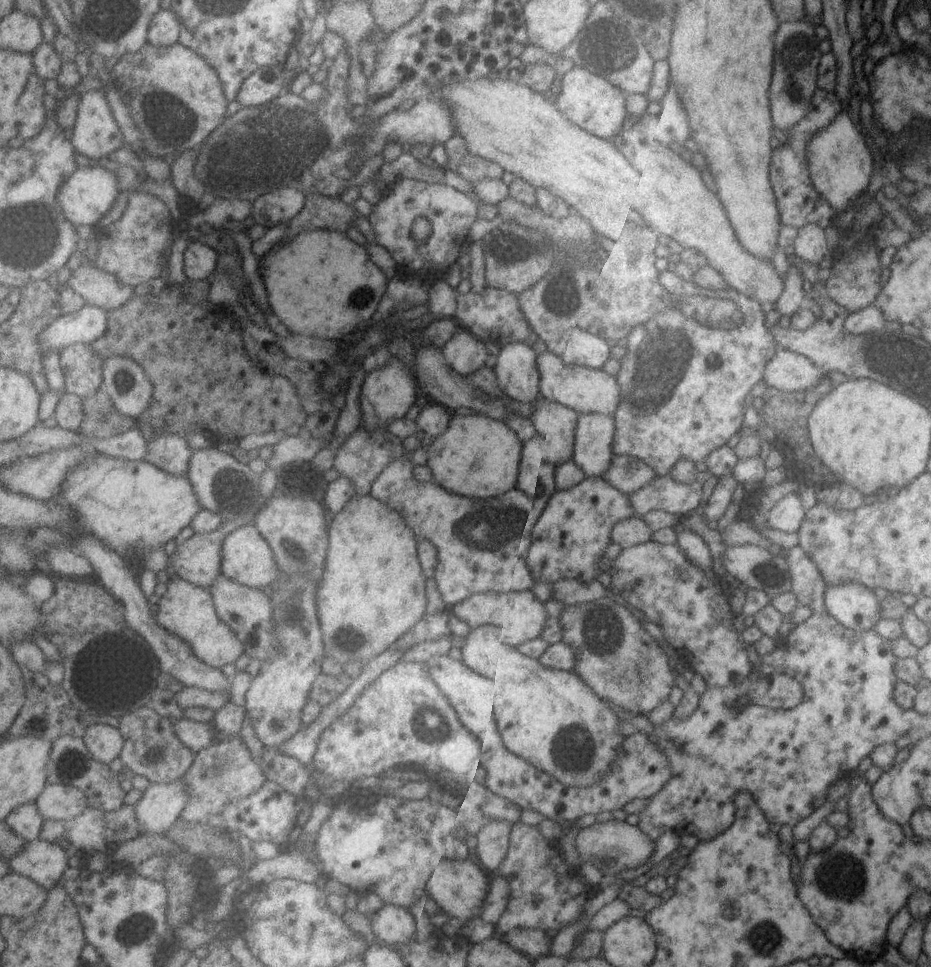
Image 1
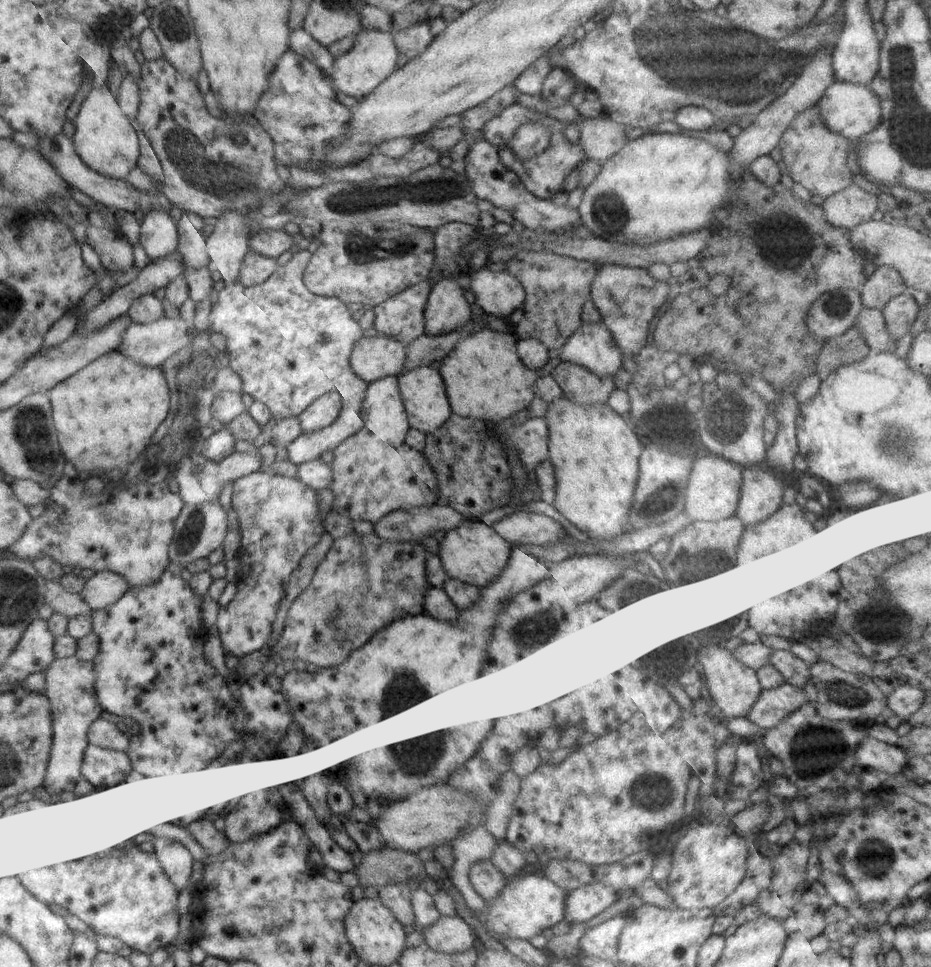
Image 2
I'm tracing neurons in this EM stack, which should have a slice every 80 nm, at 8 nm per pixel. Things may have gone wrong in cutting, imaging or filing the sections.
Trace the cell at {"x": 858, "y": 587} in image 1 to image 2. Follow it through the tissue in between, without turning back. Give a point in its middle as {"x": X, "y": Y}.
{"x": 105, "y": 589}

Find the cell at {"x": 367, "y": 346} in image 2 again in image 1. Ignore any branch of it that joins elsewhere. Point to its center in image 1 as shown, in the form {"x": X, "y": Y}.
{"x": 590, "y": 390}

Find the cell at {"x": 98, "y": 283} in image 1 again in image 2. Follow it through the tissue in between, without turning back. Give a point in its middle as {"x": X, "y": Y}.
{"x": 847, "y": 208}

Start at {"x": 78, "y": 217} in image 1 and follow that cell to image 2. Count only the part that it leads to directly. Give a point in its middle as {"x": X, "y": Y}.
{"x": 850, "y": 110}

